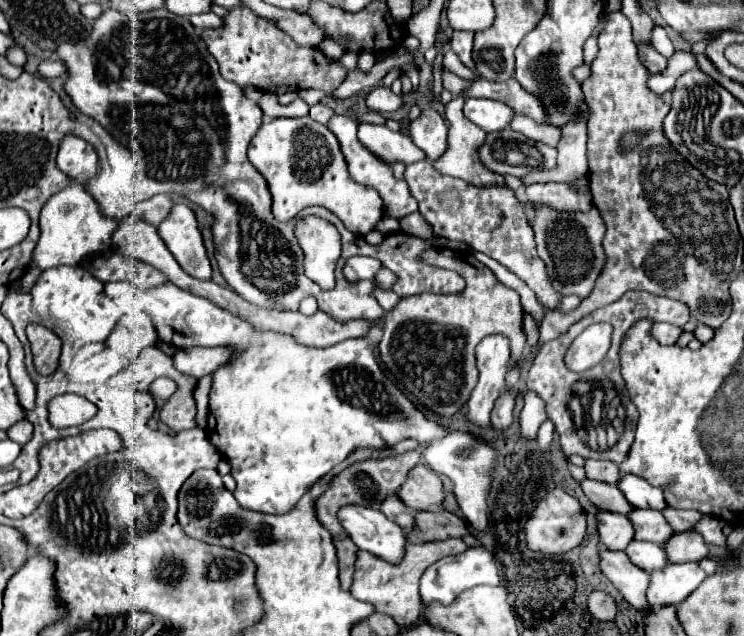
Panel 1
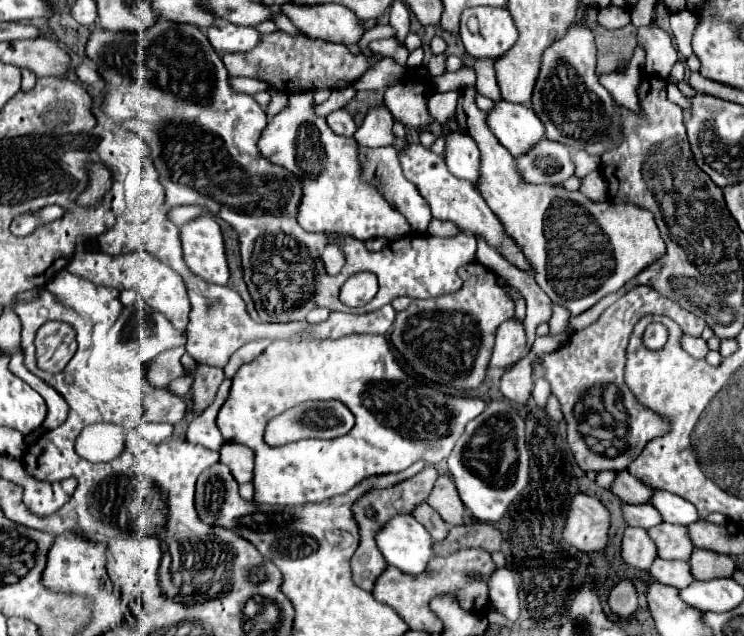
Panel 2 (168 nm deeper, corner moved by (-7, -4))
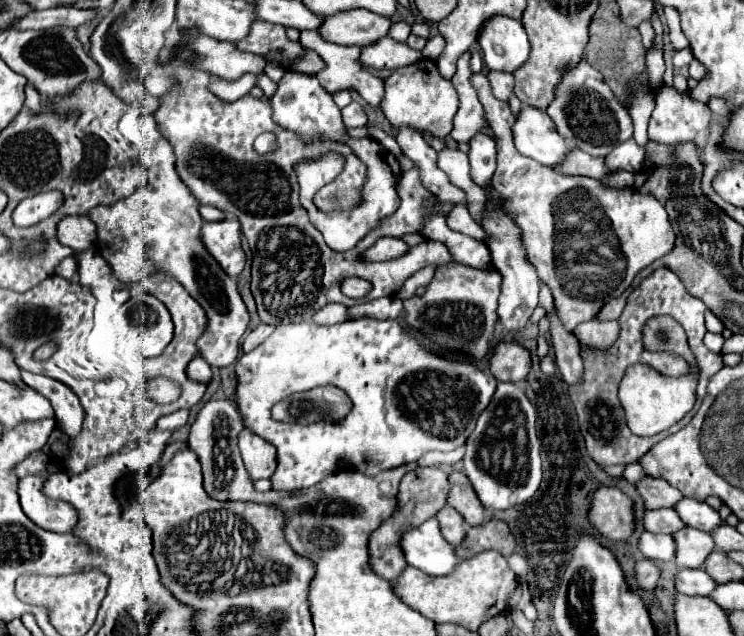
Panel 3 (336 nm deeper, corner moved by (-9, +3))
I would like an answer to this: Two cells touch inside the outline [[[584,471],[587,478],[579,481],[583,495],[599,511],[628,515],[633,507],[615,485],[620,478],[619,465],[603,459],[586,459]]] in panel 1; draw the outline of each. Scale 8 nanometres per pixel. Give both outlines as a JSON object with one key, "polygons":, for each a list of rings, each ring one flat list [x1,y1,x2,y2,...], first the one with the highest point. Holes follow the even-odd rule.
{"polygons":[[[586,459,584,471,586,477,591,480,598,480,600,483,616,485,620,478,619,465,613,462,604,461,603,459]],[[588,477,580,480,579,483,583,495,590,503,595,504,599,511,628,515,633,510,633,507,615,485,600,483,600,481,594,481]]]}

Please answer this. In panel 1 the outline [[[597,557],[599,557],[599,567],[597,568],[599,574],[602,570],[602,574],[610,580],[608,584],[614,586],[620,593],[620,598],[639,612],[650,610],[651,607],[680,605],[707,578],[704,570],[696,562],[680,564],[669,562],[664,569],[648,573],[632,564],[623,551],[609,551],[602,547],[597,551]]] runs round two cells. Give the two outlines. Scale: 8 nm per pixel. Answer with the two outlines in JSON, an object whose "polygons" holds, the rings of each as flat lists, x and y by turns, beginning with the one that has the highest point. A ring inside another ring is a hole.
{"polygons":[[[602,547,597,551,599,557,599,574,610,580,608,584,614,586,620,593,620,598,627,601,636,611,651,609,648,604,646,592,648,588,649,573,632,564,630,558,623,551,609,551]],[[669,562,664,569,649,572,648,604,651,607,680,605,706,578,706,573,696,562]]]}

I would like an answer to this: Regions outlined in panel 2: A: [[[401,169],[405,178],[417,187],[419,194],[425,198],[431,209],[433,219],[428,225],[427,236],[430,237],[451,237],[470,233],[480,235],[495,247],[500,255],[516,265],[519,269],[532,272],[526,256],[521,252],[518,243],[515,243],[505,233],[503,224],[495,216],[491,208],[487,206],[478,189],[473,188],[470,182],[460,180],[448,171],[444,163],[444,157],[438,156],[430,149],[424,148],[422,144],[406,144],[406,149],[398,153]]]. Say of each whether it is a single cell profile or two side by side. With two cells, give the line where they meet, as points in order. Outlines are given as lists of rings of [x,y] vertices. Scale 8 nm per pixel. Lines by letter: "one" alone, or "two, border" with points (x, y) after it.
A: two, border (433, 219), (449, 220), (463, 233)

